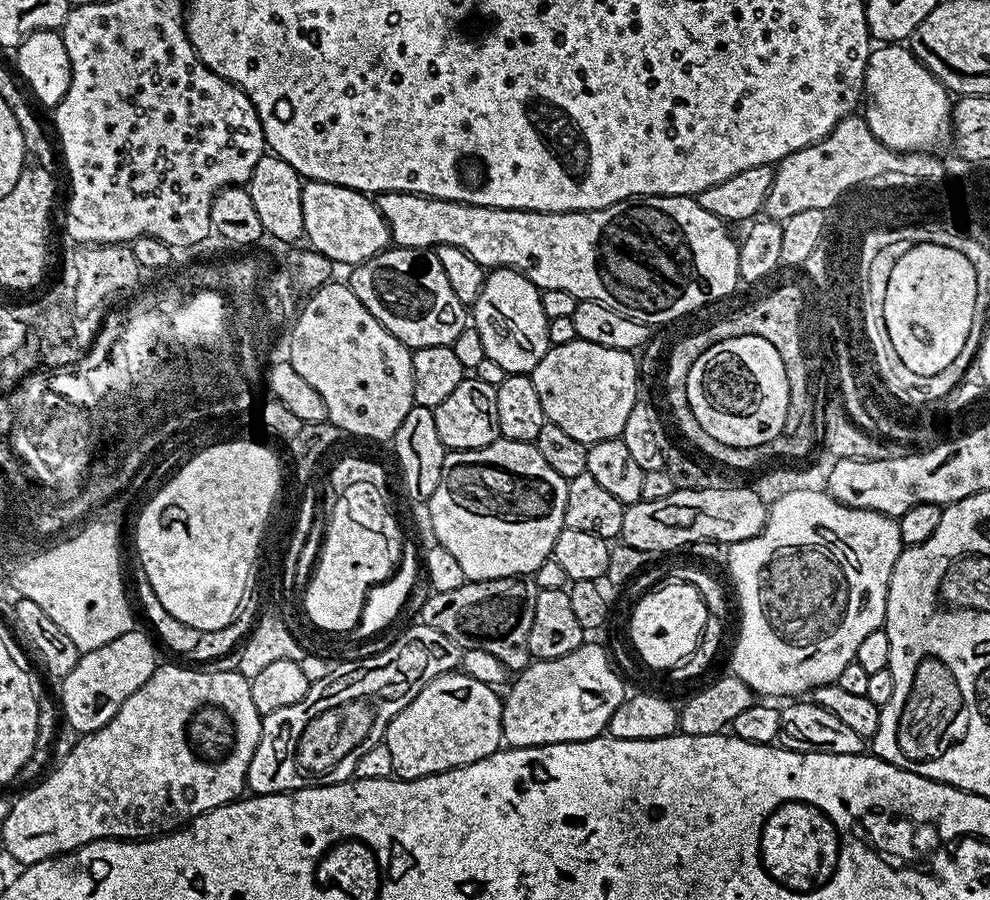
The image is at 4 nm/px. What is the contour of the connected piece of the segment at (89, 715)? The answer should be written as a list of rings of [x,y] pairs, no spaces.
[[[127,632],[114,638],[114,642],[106,642],[106,646],[98,646],[98,650],[83,653],[78,666],[74,666],[74,670],[63,677],[61,684],[64,685],[60,688],[60,696],[58,692],[58,704],[63,719],[74,726],[74,730],[87,734],[106,726],[106,722],[110,722],[110,718],[118,714],[122,702],[126,702],[126,698],[130,698],[130,694],[134,694],[134,690],[141,688],[156,672],[157,645],[153,637],[145,632]]]

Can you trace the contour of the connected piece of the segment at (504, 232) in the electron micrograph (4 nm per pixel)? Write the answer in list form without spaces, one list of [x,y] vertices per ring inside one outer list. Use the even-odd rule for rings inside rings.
[[[382,192],[375,197],[378,210],[388,224],[388,235],[391,243],[398,248],[435,249],[437,244],[460,247],[474,262],[480,264],[485,270],[494,268],[517,268],[530,282],[534,282],[541,290],[566,290],[566,294],[574,294],[577,301],[597,300],[609,304],[612,308],[624,312],[638,322],[655,326],[655,324],[668,324],[671,320],[680,320],[683,316],[691,314],[695,308],[708,304],[711,300],[720,300],[724,296],[724,276],[731,272],[740,272],[739,247],[737,241],[728,237],[725,221],[719,220],[714,214],[702,210],[697,199],[690,196],[637,196],[630,200],[623,200],[611,204],[608,208],[599,208],[593,212],[531,212],[530,210],[502,210],[501,208],[487,208],[473,204],[459,204],[449,200],[430,198],[413,192]]]

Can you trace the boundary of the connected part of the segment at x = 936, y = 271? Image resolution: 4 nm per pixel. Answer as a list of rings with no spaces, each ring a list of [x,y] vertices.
[[[916,242],[915,251],[908,252],[900,264],[896,264],[896,272],[892,272],[892,284],[888,284],[888,327],[892,331],[892,340],[895,340],[896,348],[899,348],[900,356],[907,361],[908,367],[914,368],[916,372],[936,372],[942,368],[960,352],[960,344],[964,344],[964,332],[968,332],[968,316],[972,316],[972,266],[970,258],[958,250],[950,250],[950,246],[933,244],[931,242]]]

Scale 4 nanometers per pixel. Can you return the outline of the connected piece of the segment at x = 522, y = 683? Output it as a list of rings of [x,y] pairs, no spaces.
[[[591,642],[557,660],[533,659],[508,690],[502,700],[502,730],[503,743],[510,748],[593,740],[607,729],[614,710],[626,699],[624,684],[612,669],[607,650]]]

